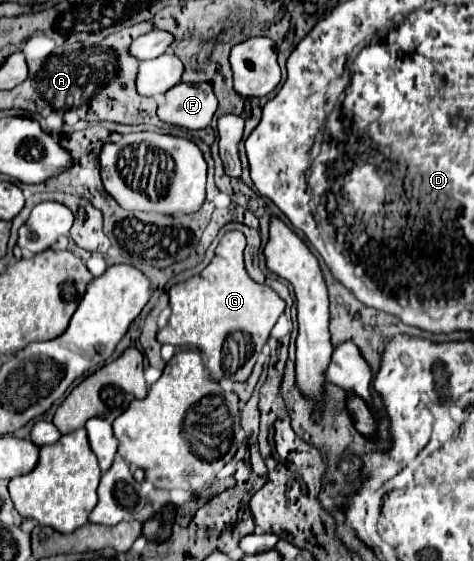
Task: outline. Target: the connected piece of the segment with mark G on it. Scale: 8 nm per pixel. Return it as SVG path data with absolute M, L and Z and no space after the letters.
M228 231L220 239L210 265L200 275L194 275L192 279L170 289L172 317L168 325L158 331L160 343L196 347L204 353L206 369L218 381L222 377L230 377L232 381L246 381L250 377L274 323L284 313L284 301L278 293L248 277L242 257L244 247L244 233Z

